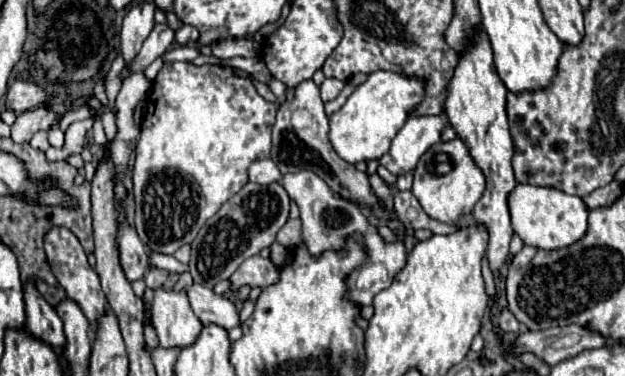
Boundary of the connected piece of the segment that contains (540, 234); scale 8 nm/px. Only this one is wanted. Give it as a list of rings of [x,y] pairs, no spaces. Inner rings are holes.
[[[517,185],[515,191],[509,195],[509,211],[511,211],[511,223],[515,233],[523,239],[525,245],[537,247],[537,249],[563,249],[579,239],[589,229],[589,207],[581,197],[567,195],[557,189],[549,187],[531,187],[531,185]]]

